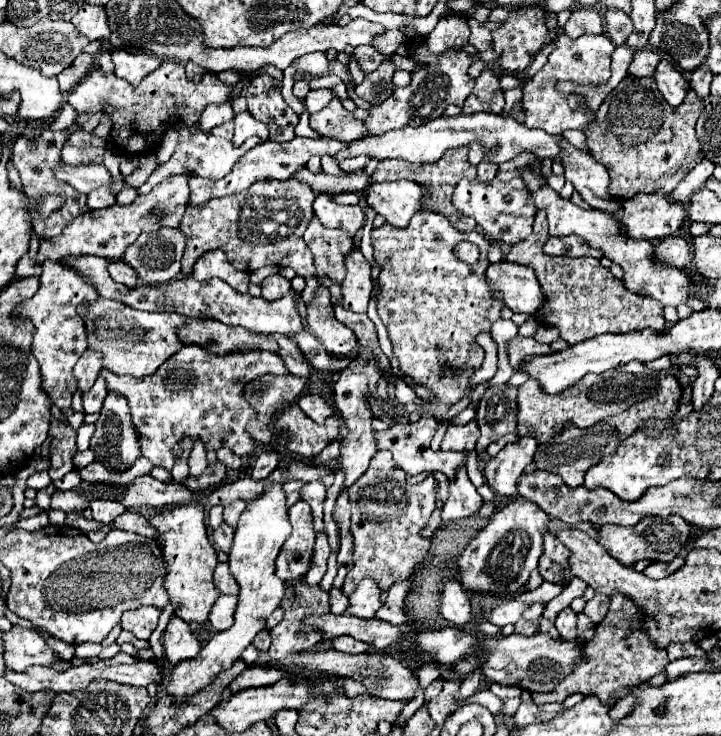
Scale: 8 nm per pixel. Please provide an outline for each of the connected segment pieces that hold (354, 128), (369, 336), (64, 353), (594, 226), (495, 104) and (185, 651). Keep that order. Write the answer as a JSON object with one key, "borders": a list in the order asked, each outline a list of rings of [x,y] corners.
{"borders":[[[[337,96],[321,112],[311,114],[311,128],[321,136],[343,140],[345,144],[365,138],[367,134],[367,128],[363,128],[363,120],[357,120],[353,112],[347,112]]],[[[335,304],[333,308],[335,308],[335,318],[337,318],[341,324],[349,326],[349,328],[357,334],[357,338],[359,338],[359,342],[361,342],[363,346],[371,346],[371,348],[373,348],[373,354],[375,354],[375,358],[381,362],[381,368],[389,368],[389,360],[387,360],[387,356],[381,352],[379,342],[377,342],[377,330],[375,330],[373,322],[367,318],[367,314],[347,312],[347,310],[341,308],[341,304]]],[[[45,260],[41,266],[43,272],[39,276],[39,290],[33,298],[25,300],[23,304],[19,304],[19,308],[15,308],[13,322],[17,324],[17,320],[29,320],[35,326],[31,352],[41,368],[41,388],[51,398],[51,402],[59,410],[63,410],[71,408],[71,398],[77,390],[77,382],[73,378],[73,366],[77,364],[79,356],[87,350],[85,324],[77,312],[77,306],[81,302],[89,302],[99,296],[97,290],[91,284],[87,284],[73,268],[53,260]]],[[[541,186],[535,194],[533,194],[535,206],[543,208],[547,212],[547,220],[549,220],[549,234],[551,236],[581,236],[585,238],[589,244],[595,244],[595,248],[603,250],[603,254],[607,258],[611,258],[613,262],[621,264],[621,268],[625,270],[623,274],[623,282],[625,286],[635,292],[635,294],[643,294],[643,296],[651,296],[655,300],[659,300],[665,306],[677,306],[681,304],[685,298],[691,296],[691,288],[689,288],[689,280],[685,278],[685,274],[679,268],[671,268],[671,266],[663,266],[655,260],[655,246],[651,244],[651,240],[635,240],[633,236],[627,236],[627,230],[611,216],[599,210],[583,210],[577,204],[573,204],[571,200],[565,200],[559,196],[559,192],[555,192],[549,186]]],[[[485,68],[485,80],[477,78],[477,84],[471,96],[463,104],[463,114],[473,112],[499,112],[503,108],[503,90],[499,86],[499,78],[491,68]]],[[[171,616],[167,630],[163,632],[163,648],[165,658],[171,664],[177,664],[195,658],[201,650],[201,642],[195,638],[185,620],[179,620],[179,616]]]]}

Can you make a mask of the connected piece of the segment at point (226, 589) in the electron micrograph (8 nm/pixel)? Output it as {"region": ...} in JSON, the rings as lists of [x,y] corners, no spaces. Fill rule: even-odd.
{"region":[[[221,562],[215,570],[215,586],[221,590],[221,594],[239,594],[239,586],[235,578],[229,572],[229,564]]]}

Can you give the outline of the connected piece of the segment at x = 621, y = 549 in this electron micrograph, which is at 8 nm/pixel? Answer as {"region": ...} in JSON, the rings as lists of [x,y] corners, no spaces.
{"region":[[[681,516],[669,518],[643,518],[635,526],[613,526],[605,524],[601,528],[601,544],[603,548],[619,558],[623,566],[633,566],[637,560],[653,560],[653,562],[671,562],[689,540],[689,524]]]}

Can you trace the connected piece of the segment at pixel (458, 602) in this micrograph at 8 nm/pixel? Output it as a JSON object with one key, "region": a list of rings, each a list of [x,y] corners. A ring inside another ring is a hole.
{"region":[[[457,578],[445,580],[443,590],[441,590],[439,612],[447,622],[451,622],[455,626],[461,626],[461,624],[465,624],[465,622],[469,622],[473,618],[471,602],[469,602],[467,594],[463,592]]]}

